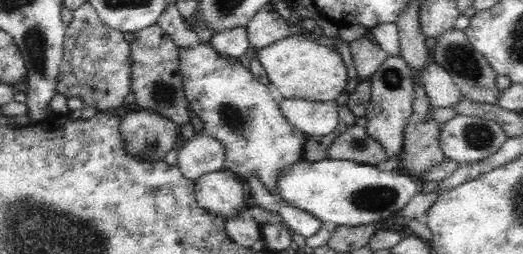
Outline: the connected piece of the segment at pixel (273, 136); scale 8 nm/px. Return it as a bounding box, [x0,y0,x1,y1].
[179,42,309,196]

